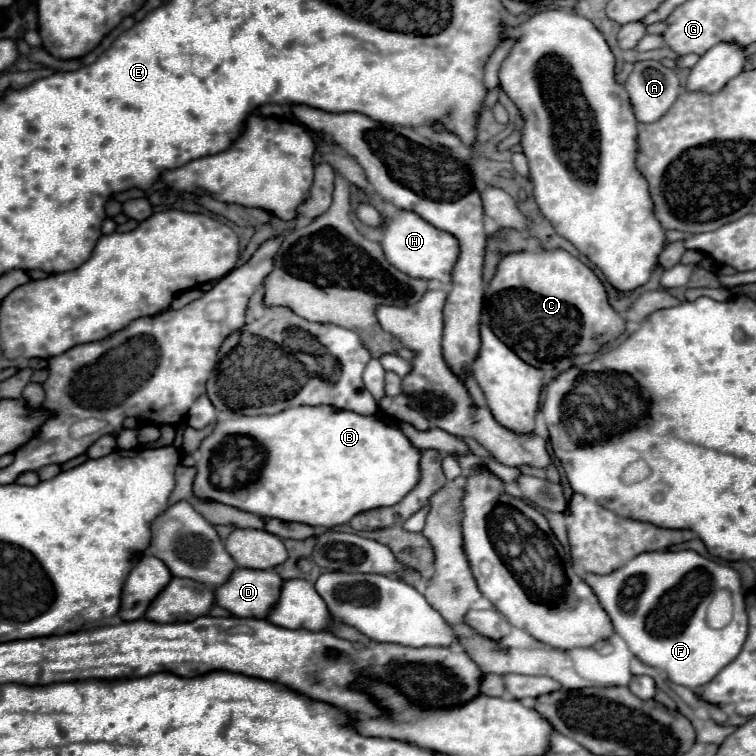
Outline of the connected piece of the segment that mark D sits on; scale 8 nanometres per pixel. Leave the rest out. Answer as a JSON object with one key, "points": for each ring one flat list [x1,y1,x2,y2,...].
{"points":[[236,568,232,576,218,588,214,588,216,604,226,608,232,616,240,618,266,618,268,610,278,602,282,578,274,570,250,570,250,568]]}

